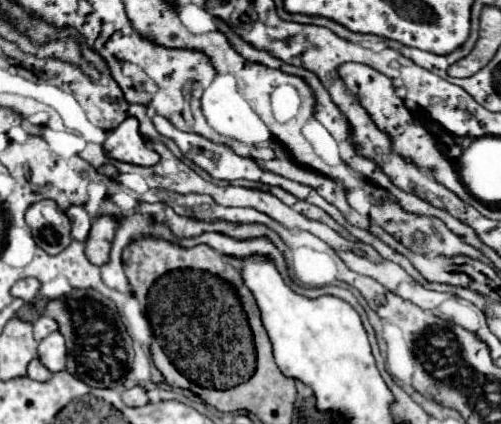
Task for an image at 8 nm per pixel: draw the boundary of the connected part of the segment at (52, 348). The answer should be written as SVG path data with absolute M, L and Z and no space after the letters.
M59 332L49 334L39 342L39 360L49 372L59 372L65 370L65 360L67 360L67 350L65 350L65 338Z

